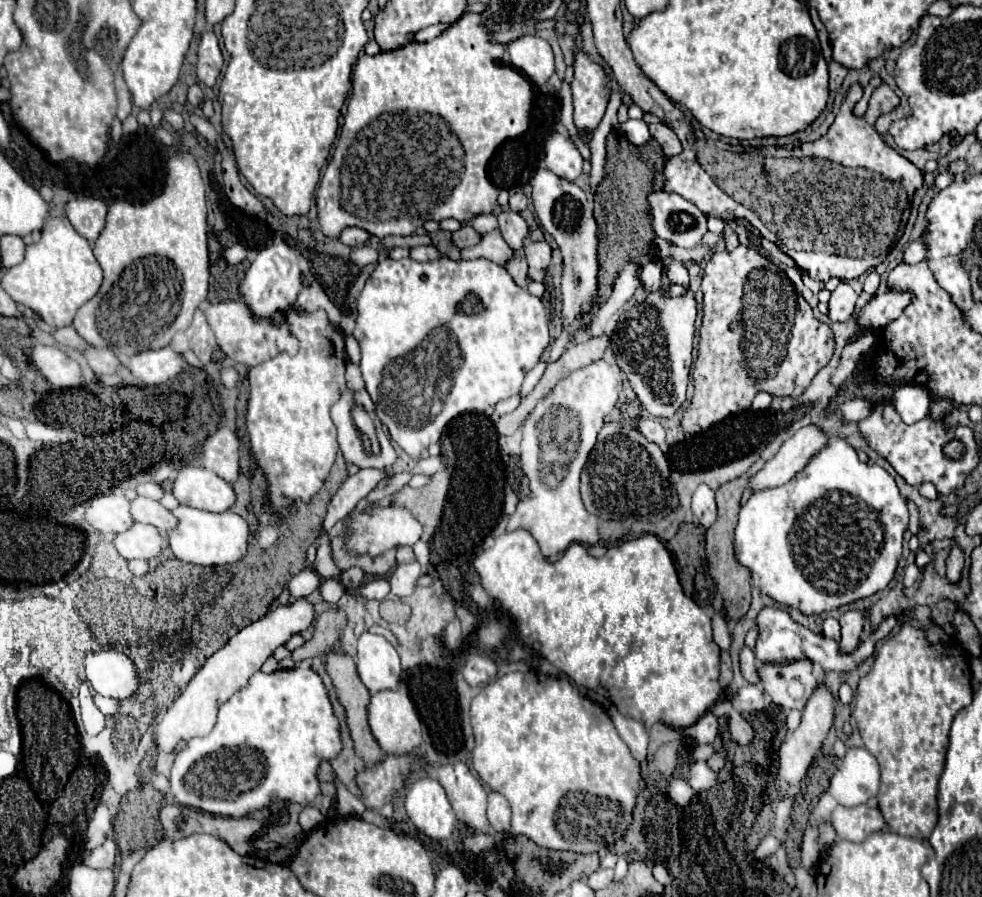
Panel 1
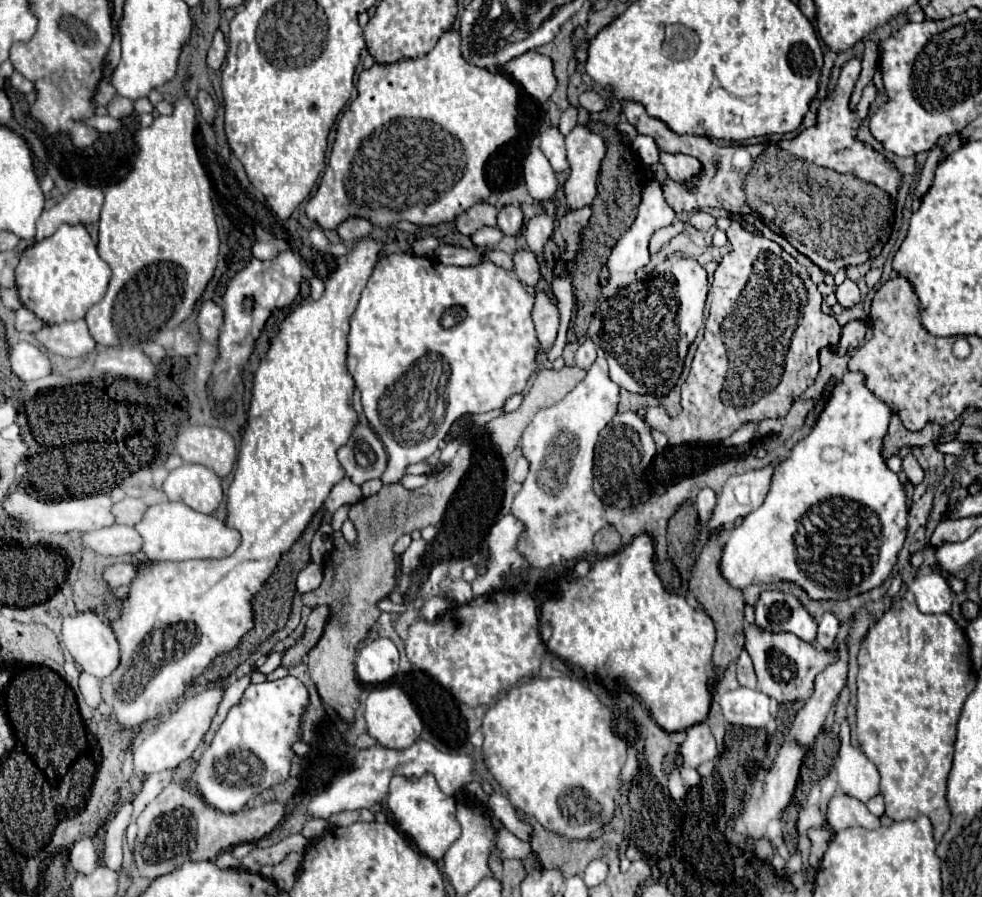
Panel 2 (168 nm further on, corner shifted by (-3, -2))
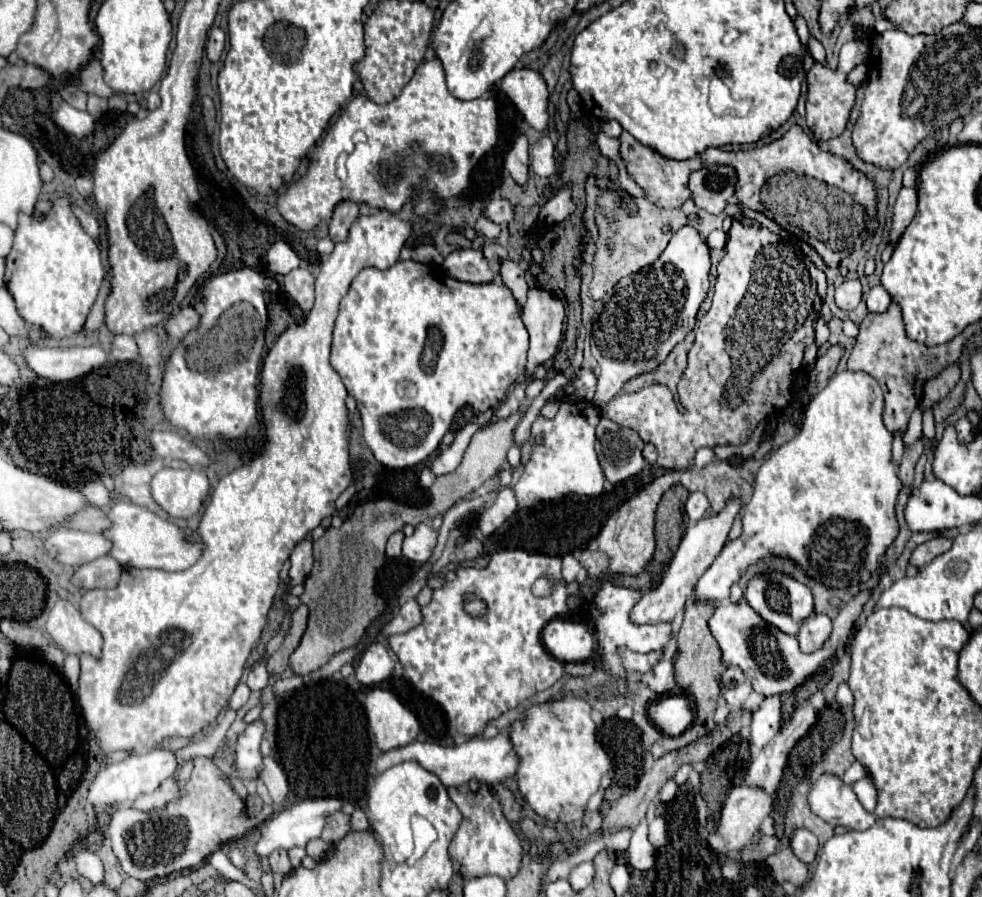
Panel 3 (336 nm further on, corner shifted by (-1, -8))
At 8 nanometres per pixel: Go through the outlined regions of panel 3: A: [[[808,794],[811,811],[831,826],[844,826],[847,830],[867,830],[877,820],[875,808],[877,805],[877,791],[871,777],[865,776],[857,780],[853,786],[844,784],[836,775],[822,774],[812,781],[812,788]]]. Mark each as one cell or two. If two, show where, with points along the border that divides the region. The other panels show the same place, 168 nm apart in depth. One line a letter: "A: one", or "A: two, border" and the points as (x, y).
A: two, border (852, 786), (859, 803), (867, 811), (873, 813)

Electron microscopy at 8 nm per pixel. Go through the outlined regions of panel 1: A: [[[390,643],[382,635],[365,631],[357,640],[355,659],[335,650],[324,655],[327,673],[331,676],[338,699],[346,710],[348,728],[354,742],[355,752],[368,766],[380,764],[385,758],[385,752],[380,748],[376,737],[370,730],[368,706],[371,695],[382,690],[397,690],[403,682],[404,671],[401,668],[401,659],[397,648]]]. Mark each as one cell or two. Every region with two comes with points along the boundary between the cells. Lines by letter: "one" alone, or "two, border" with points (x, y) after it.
A: two, border (355, 659), (354, 663), (359, 679), (371, 694)

